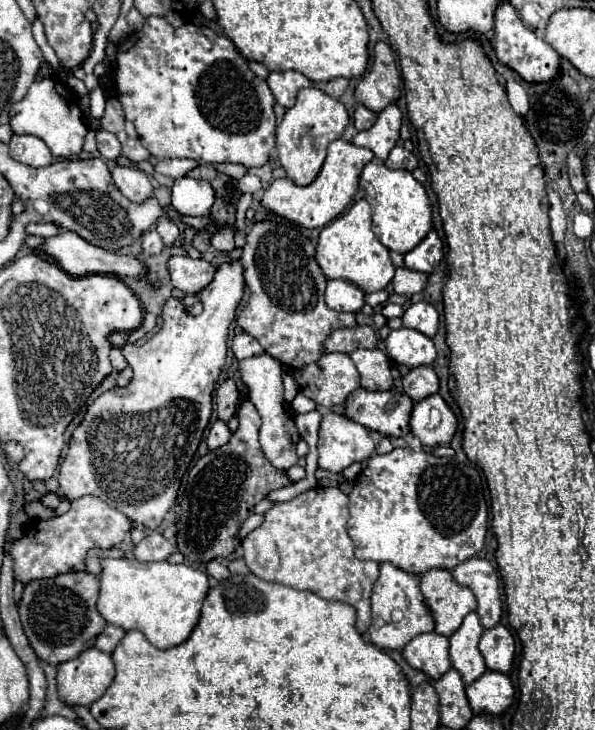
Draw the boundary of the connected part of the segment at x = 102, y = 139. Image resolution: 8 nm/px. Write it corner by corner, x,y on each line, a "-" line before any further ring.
103,129
97,131
97,147
105,159
117,159
121,155
121,143
109,131
103,131

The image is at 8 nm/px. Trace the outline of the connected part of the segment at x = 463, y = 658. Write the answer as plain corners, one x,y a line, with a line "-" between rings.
469,613
463,619
461,627
449,637
451,663
461,673
465,685
473,683
475,679
479,679
487,671
485,659
479,651
481,635
483,635
483,627
479,623
479,615

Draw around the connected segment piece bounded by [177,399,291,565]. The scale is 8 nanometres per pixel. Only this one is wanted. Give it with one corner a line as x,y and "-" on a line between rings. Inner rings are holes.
245,399
237,411
239,427
231,441
203,455
189,471
185,485
185,499
177,521
177,549
189,563
209,563
213,559
227,559
241,543
239,529
249,515
253,505
265,499
271,491
291,485
285,471
275,469
263,455
259,445
261,417
255,405
-
249,513
249,515
247,515

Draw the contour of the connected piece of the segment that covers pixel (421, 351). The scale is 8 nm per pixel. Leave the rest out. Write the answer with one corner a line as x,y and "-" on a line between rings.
407,327
391,331
389,337
385,339
385,347
393,361
407,367
431,365
437,357
433,341
427,335

